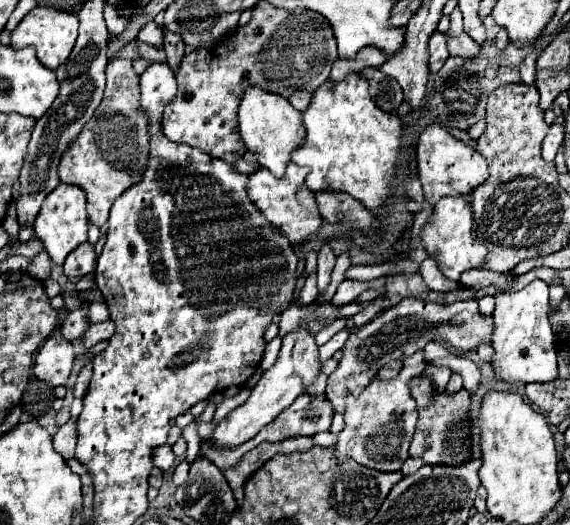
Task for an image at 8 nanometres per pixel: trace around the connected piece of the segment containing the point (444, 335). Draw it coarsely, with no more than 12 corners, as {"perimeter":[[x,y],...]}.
{"perimeter":[[402,299],[354,329],[326,397],[344,397],[428,341],[460,353],[492,341],[478,301]]}

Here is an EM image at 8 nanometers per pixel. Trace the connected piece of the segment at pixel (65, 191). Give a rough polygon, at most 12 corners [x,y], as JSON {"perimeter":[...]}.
{"perimeter":[[60,183],[34,233],[58,265],[84,243],[84,191]]}

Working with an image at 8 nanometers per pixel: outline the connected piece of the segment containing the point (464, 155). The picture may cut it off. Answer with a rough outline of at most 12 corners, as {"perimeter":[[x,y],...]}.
{"perimeter":[[440,125],[418,139],[418,177],[434,205],[488,177],[476,149]]}

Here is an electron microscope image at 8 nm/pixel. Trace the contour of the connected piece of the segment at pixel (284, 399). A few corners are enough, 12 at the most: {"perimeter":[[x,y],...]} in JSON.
{"perimeter":[[306,329],[212,433],[218,447],[252,439],[320,375]]}

